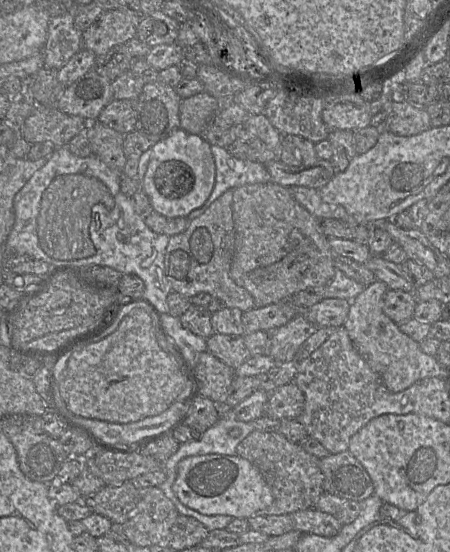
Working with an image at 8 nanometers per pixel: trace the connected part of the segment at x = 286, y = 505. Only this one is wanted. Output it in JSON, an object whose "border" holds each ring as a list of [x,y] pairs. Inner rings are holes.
{"border":[[[253,430],[239,443],[236,454],[249,460],[260,470],[274,496],[272,504],[260,510],[257,515],[292,514],[315,508],[324,493],[320,459],[305,451],[299,443],[289,441],[280,432]]]}

